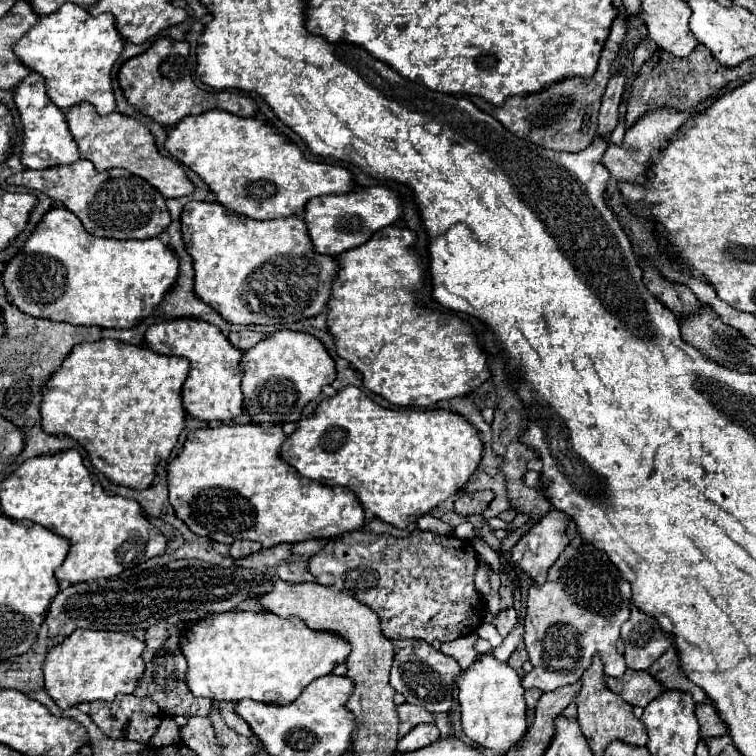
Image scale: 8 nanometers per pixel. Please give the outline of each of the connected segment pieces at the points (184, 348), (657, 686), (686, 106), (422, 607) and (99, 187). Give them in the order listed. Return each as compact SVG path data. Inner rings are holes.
M173 319L167 323L155 323L145 333L147 347L161 355L177 355L191 361L191 371L183 383L183 407L199 421L233 421L243 413L241 393L241 357L243 351L231 345L217 325L201 319Z
M627 669L623 677L619 679L607 677L605 681L609 683L611 691L619 693L627 703L639 707L645 707L649 701L653 701L657 695L663 693L661 683L657 683L657 679L653 679L647 671Z
M697 45L691 55L687 57L675 57L667 51L657 49L651 59L647 59L643 63L643 67L639 69L633 87L629 91L629 99L627 99L627 111L625 111L625 127L633 127L633 123L637 123L639 117L643 117L645 113L649 113L651 109L679 109L679 111L689 111L695 109L699 103L707 101L711 95L715 95L719 89L711 85L709 73L723 73L723 79L729 83L733 81L733 69L719 65L713 55L709 53L707 47Z
M415 529L413 535L405 539L397 539L393 535L371 535L363 531L347 533L327 545L325 551L309 559L309 573L321 585L331 585L341 591L351 593L357 601L365 603L375 611L381 619L381 631L389 639L425 639L425 641L453 641L461 635L469 635L477 631L477 627L485 619L487 605L481 593L473 585L475 569L477 569L477 553L467 539L457 539L455 535L441 537L433 531ZM435 629L443 629L443 635L433 635Z
M79 159L73 165L49 167L49 169L25 169L21 173L11 175L9 183L21 185L27 189L37 189L49 195L55 201L61 201L69 211L73 211L87 233L95 237L111 237L111 239L149 239L157 237L171 223L169 209L165 205L165 197L149 185L145 179L125 171L95 171L93 163Z

